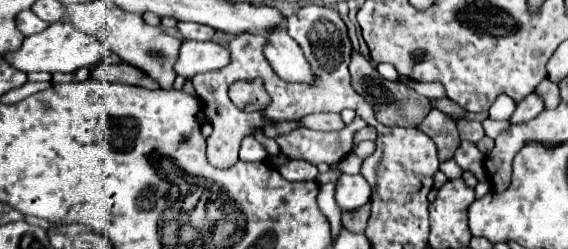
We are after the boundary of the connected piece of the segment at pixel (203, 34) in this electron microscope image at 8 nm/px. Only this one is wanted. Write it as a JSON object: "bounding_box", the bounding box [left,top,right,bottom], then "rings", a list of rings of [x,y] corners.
{"bounding_box":[178,22,216,40],"rings":[[[178,22],[178,30],[182,32],[182,36],[186,40],[212,40],[212,36],[216,34],[214,28],[204,26],[204,24],[196,24],[196,22]]]}

